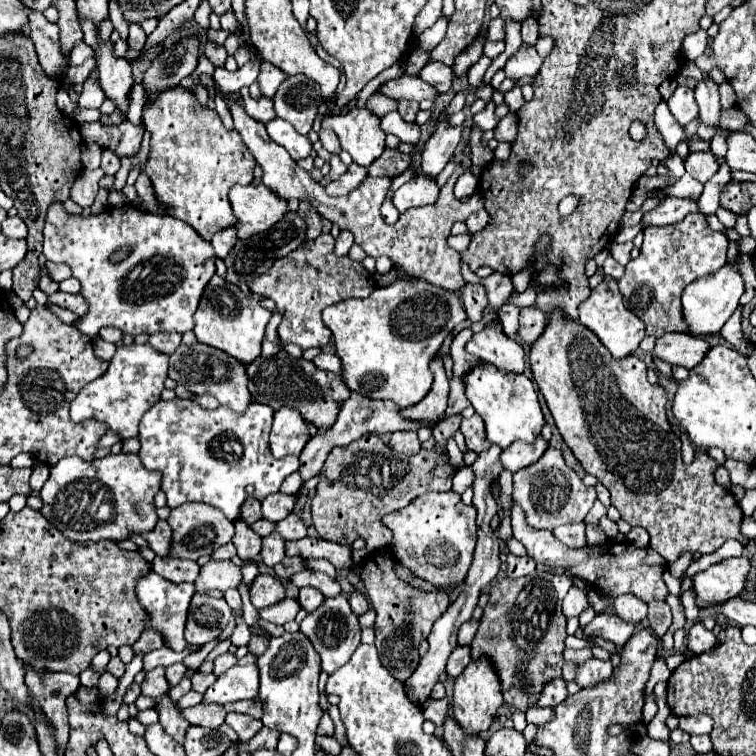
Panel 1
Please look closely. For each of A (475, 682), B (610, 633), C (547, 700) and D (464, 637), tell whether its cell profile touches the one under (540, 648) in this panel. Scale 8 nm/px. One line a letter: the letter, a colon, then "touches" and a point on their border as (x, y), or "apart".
A: touches (495, 672)
B: apart
C: touches (543, 689)
D: touches (475, 633)

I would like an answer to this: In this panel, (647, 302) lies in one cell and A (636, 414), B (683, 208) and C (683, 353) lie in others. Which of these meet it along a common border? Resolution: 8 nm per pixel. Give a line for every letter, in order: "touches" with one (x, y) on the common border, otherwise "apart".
A: apart
B: touches (673, 223)
C: touches (672, 332)

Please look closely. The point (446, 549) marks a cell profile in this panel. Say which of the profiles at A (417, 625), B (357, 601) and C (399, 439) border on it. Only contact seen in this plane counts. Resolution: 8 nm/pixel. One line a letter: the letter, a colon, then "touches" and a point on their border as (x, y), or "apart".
A: touches (392, 553)
B: apart
C: apart

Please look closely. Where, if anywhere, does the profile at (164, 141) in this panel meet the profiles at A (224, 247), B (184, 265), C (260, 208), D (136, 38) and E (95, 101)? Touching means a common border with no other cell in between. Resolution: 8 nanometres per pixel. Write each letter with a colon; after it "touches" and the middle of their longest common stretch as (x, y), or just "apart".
A: touches (220, 230)
B: touches (188, 225)
C: touches (230, 202)
D: apart
E: apart

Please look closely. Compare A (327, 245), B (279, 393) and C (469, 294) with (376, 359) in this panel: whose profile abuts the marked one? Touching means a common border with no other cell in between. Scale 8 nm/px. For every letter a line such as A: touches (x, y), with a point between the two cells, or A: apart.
A: touches (339, 302)
B: touches (345, 384)
C: touches (462, 304)

